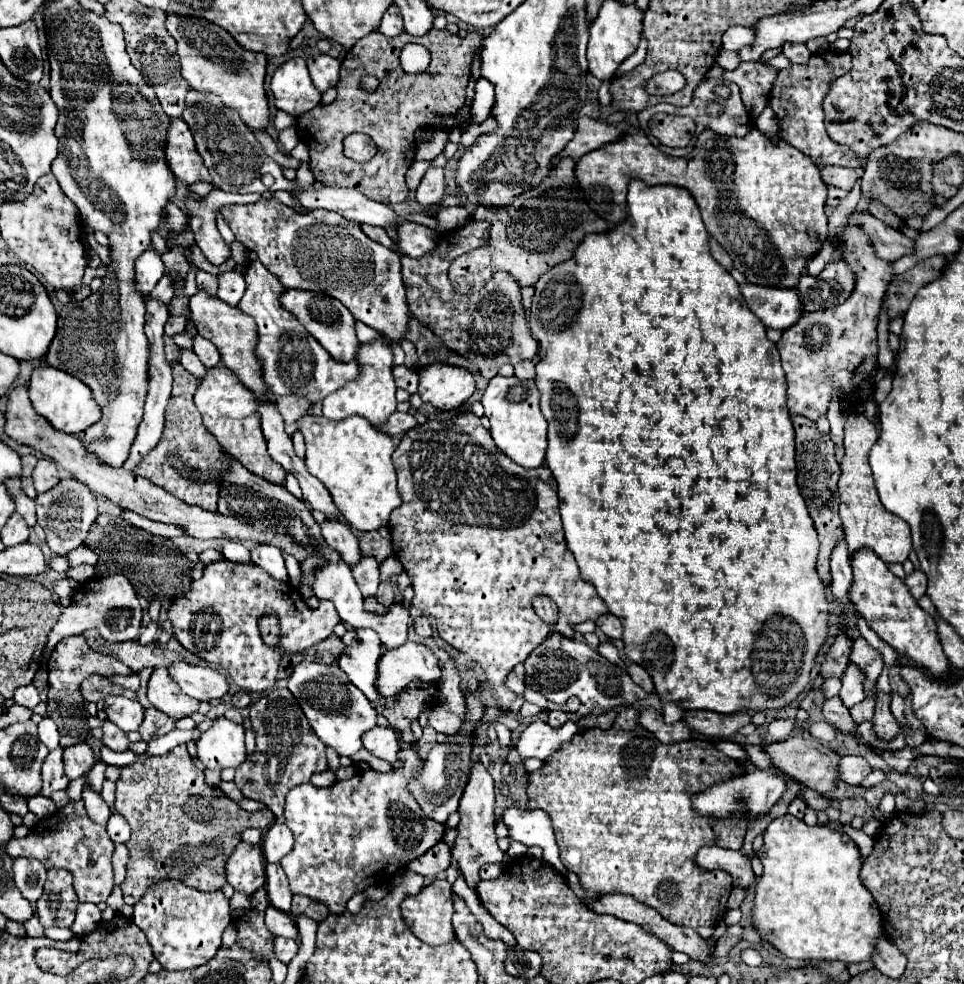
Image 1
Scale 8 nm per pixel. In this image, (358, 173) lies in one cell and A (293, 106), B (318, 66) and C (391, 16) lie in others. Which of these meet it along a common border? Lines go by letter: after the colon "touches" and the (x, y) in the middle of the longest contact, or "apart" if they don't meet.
A: touches (308, 111)
B: touches (338, 71)
C: touches (393, 36)

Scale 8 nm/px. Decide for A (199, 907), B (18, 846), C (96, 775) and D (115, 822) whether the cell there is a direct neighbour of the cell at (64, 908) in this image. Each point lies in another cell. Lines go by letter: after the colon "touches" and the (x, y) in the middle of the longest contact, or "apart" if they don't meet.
A: apart
B: touches (72, 878)
C: apart
D: apart

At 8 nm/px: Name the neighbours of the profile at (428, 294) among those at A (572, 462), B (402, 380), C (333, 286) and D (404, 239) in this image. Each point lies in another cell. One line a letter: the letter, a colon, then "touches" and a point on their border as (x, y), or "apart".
A: touches (533, 335)
B: apart
C: touches (404, 285)
D: touches (425, 254)

